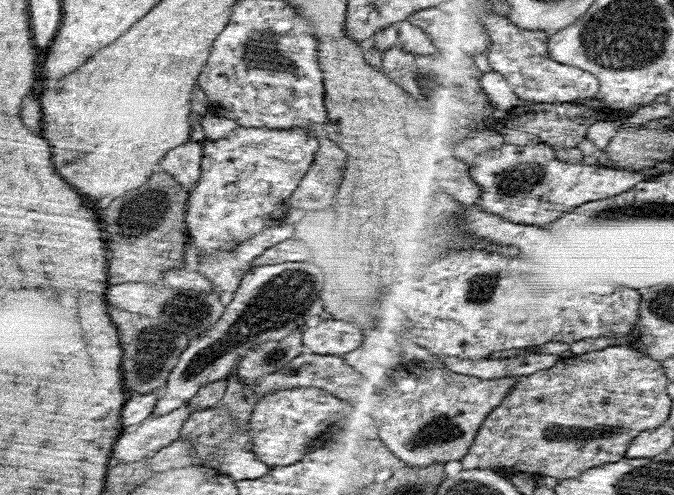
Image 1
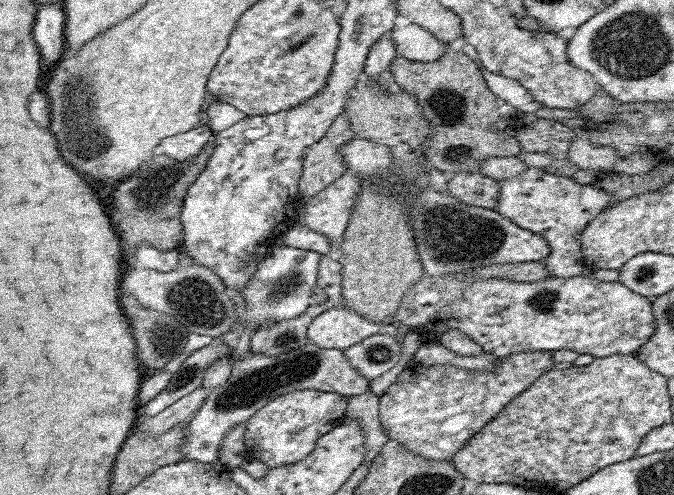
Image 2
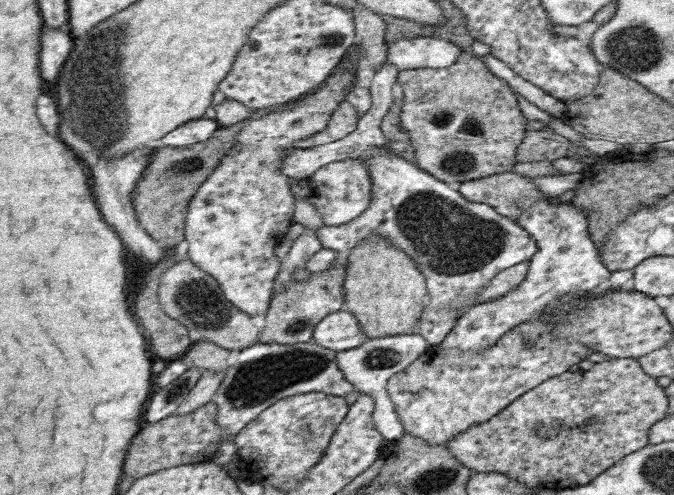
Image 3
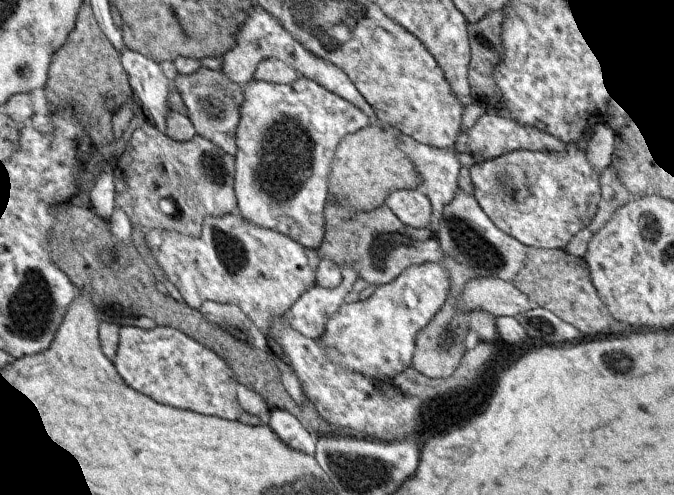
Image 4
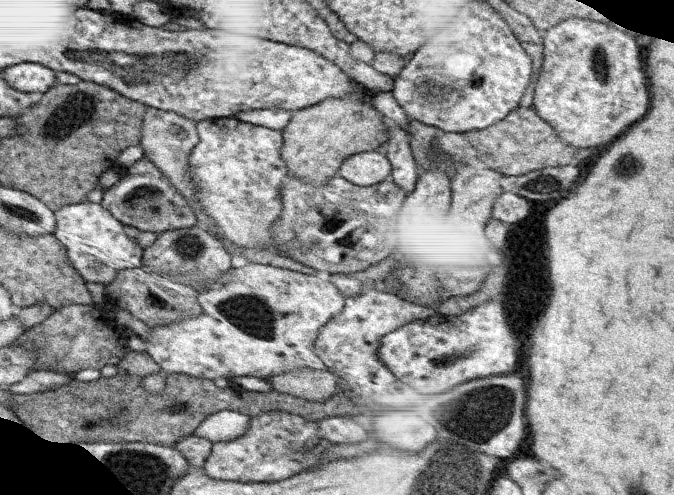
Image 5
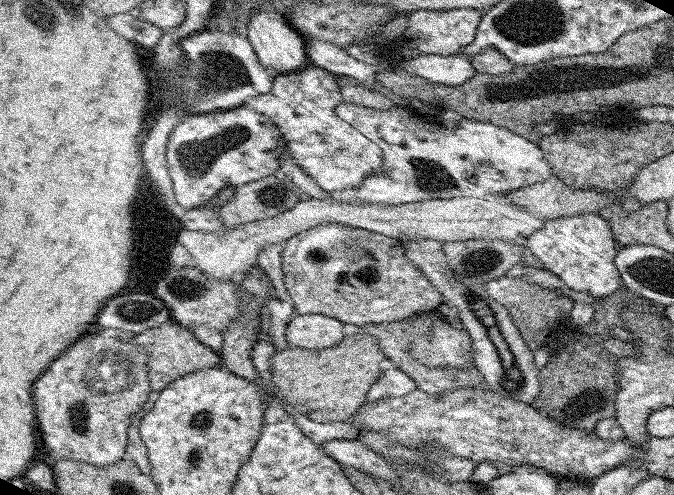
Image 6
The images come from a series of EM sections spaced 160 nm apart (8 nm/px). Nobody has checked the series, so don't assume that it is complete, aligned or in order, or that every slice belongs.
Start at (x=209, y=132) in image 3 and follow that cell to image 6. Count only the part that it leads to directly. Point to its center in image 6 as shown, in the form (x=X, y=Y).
(x=280, y=48)

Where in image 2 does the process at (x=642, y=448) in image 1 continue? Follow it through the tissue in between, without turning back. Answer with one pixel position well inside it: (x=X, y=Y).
(x=668, y=437)

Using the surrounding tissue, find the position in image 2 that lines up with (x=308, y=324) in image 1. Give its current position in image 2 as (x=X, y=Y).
(x=309, y=316)

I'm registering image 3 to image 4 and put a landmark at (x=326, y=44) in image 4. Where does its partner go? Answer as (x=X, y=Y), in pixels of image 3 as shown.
(x=524, y=329)

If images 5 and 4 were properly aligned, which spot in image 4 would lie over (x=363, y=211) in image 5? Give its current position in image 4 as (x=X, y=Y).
(x=380, y=234)

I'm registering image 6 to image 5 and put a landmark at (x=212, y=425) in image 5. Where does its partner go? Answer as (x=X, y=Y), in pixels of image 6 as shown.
(x=463, y=71)

